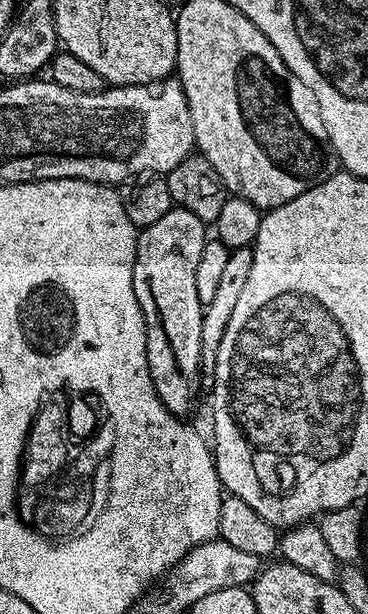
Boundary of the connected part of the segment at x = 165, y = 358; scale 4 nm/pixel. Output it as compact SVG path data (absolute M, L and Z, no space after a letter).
M174 206L158 222L143 229L136 237L136 257L132 263L132 285L138 298L138 306L144 315L146 326L146 358L150 366L150 378L166 408L176 417L183 417L188 408L188 391L192 388L192 371L202 364L200 343L202 342L202 318L204 305L198 302L198 292L194 287L194 273L198 270L198 258L206 243L205 221L190 214L190 210Z

